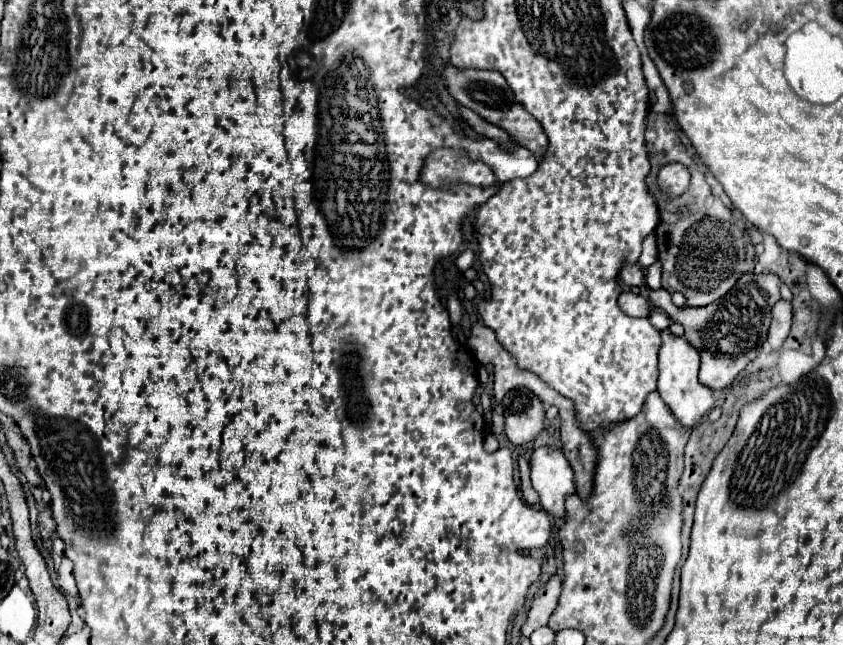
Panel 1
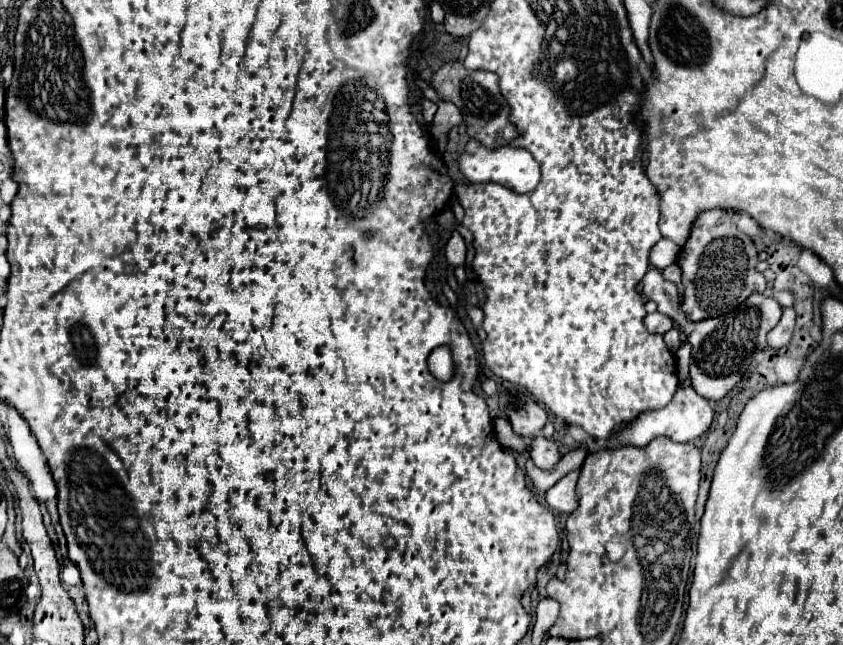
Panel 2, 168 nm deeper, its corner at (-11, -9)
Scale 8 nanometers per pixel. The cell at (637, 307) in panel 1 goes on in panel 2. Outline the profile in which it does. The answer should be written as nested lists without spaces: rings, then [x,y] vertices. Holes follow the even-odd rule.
[[[659,311],[649,313],[649,315],[643,319],[643,323],[645,323],[647,331],[651,331],[651,333],[661,333],[661,335],[667,333],[667,331],[673,327],[673,321],[671,321],[667,315],[659,313]]]

